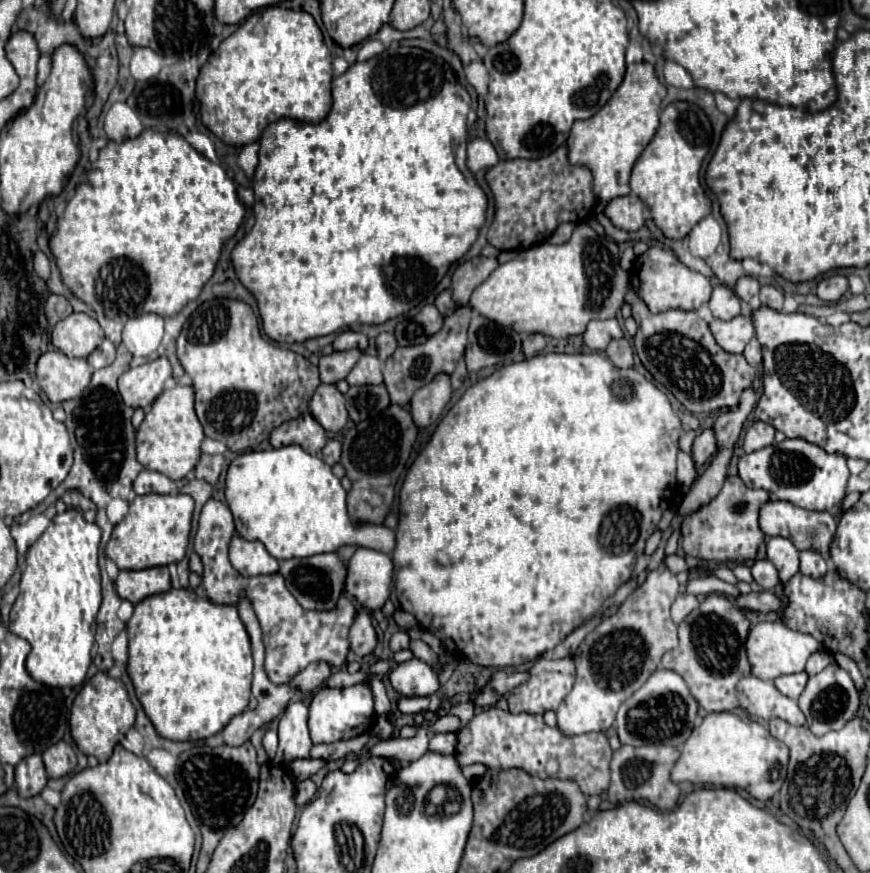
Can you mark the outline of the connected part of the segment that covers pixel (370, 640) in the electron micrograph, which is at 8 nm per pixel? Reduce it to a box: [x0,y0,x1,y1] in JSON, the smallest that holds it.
[349,612,377,658]

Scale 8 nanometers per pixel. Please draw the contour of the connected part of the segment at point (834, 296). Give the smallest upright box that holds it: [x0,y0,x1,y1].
[817,274,849,302]

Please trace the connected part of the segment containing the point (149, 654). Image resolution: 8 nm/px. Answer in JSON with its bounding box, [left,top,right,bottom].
[127,588,253,742]

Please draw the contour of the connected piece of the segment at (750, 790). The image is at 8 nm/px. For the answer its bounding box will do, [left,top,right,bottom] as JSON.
[671,712,789,802]

